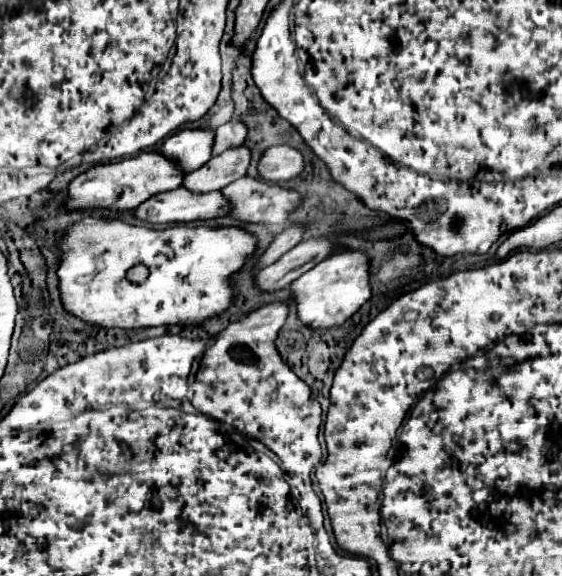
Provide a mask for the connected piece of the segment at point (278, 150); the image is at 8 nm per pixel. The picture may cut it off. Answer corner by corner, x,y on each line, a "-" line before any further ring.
276,145
264,151
264,157
258,167
262,179
272,183
284,183
304,171
304,157
298,149
290,145

